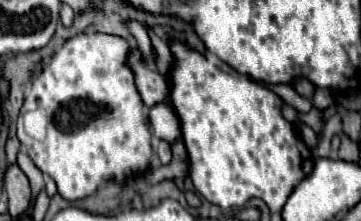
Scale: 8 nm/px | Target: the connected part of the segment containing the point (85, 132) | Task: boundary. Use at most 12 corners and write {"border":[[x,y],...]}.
{"border":[[75,35],[17,137],[67,201],[151,161],[129,41]]}

